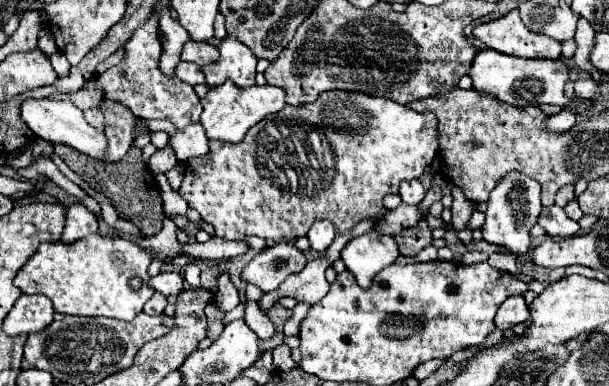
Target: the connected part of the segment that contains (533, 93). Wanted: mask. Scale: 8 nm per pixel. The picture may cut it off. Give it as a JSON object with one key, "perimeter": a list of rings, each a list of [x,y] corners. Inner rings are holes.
{"perimeter":[[[479,50],[473,60],[473,68],[469,76],[473,78],[473,88],[485,94],[493,94],[495,98],[513,104],[513,106],[541,106],[555,104],[565,106],[569,98],[563,94],[563,86],[569,80],[571,68],[561,60],[525,60],[507,54],[499,54],[495,50]]]}

